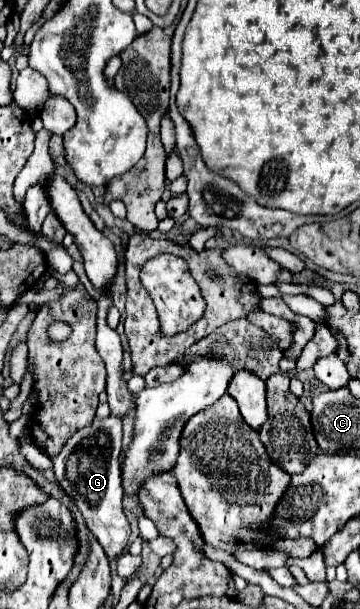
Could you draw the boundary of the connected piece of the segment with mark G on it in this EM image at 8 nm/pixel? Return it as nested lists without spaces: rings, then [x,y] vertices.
[[[105,418],[93,420],[89,426],[77,430],[61,448],[61,454],[51,458],[55,478],[65,488],[65,492],[77,502],[83,512],[91,532],[101,542],[109,562],[117,560],[117,556],[127,548],[129,542],[129,522],[121,508],[121,468],[119,468],[119,452],[121,452],[121,420]]]

